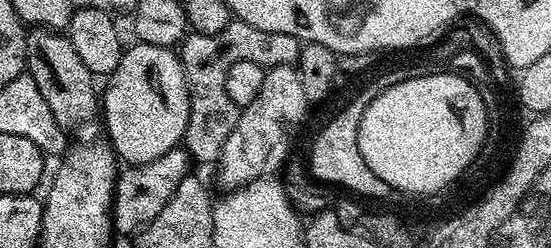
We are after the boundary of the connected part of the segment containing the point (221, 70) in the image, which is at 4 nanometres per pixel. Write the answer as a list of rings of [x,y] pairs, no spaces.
[[[236,18],[219,34],[186,35],[179,45],[181,65],[187,78],[189,91],[189,125],[185,131],[183,147],[194,161],[216,165],[227,138],[237,125],[239,110],[227,94],[227,70],[235,62],[259,62],[259,66],[271,69],[280,64],[296,65],[301,54],[302,41],[291,34],[279,34],[271,30],[259,30],[259,26]]]

